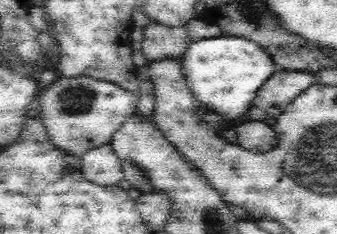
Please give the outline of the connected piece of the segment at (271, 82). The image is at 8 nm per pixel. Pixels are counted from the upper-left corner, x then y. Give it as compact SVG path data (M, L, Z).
M299 70L275 72L257 91L256 104L264 108L275 105L284 109L307 87L315 83L313 72Z

